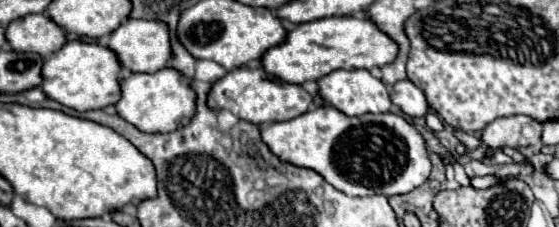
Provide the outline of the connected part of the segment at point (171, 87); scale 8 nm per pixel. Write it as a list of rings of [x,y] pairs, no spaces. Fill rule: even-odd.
[[[167,67],[159,73],[125,73],[121,79],[123,97],[115,105],[117,113],[145,133],[169,133],[187,125],[195,113],[197,93],[191,83],[175,69]]]

